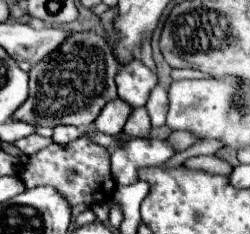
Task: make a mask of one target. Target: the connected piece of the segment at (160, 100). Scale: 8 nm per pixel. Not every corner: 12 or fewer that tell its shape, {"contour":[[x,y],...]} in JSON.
{"contour":[[162,86],[150,92],[146,110],[152,126],[162,126],[168,112],[168,96]]}

